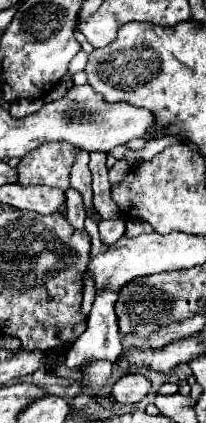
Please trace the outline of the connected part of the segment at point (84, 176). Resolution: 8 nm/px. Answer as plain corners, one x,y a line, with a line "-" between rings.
82,149
76,151
76,161
70,171
70,185
82,193
84,203
86,203
86,211
92,213
96,217
96,221
100,221
100,215
94,211
94,205
92,205
92,191
90,191
92,177
90,177
90,169
88,169
88,159
90,159
88,151
82,151

